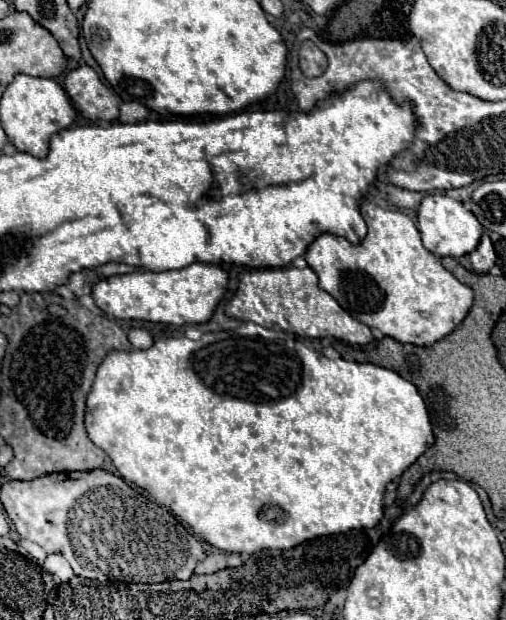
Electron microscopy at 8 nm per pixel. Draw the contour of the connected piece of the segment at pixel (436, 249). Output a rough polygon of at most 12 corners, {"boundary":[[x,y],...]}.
{"boundary":[[443,193],[423,197],[417,225],[425,249],[459,259],[483,227]]}

